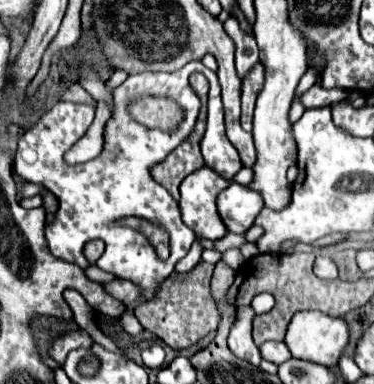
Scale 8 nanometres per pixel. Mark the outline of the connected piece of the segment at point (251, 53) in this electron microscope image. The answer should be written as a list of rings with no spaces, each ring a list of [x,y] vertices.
[[[229,17],[223,24],[227,35],[235,41],[235,66],[239,77],[243,79],[245,73],[259,61],[259,48],[253,35],[245,33],[234,17]]]

